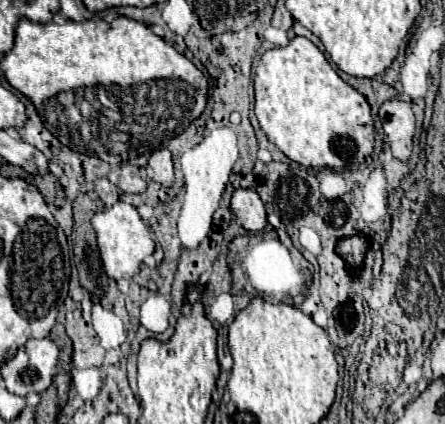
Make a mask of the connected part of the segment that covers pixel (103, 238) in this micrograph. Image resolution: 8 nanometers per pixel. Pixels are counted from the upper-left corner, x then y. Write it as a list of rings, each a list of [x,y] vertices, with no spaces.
[[[118,201],[114,207],[96,213],[92,217],[92,227],[96,231],[96,241],[104,271],[114,281],[132,279],[134,275],[138,275],[142,261],[154,253],[154,239],[150,225],[138,215],[136,207],[132,207],[130,203]]]

